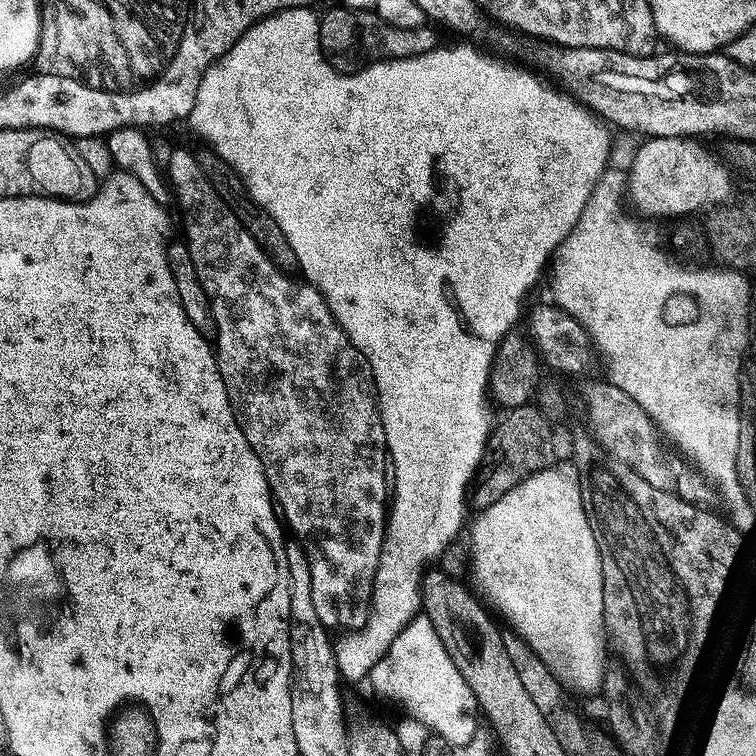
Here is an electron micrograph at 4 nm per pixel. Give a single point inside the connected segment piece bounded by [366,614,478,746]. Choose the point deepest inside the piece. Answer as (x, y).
(416, 673)

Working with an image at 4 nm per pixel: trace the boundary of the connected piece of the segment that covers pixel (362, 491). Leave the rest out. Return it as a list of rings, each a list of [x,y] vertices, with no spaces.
[[[176,148],[168,156],[168,176],[166,172],[166,180],[172,183],[172,188],[176,191],[176,200],[180,203],[180,208],[184,211],[184,224],[188,227],[188,237],[186,237],[186,243],[188,246],[188,253],[190,258],[194,258],[194,270],[198,270],[198,278],[202,282],[202,286],[206,290],[208,300],[212,303],[212,322],[214,325],[214,351],[216,353],[216,365],[218,370],[222,374],[222,382],[226,386],[226,394],[230,398],[232,408],[236,412],[236,421],[240,423],[240,429],[246,434],[246,442],[250,442],[250,446],[254,450],[254,454],[258,454],[258,458],[262,462],[264,467],[264,473],[268,479],[268,486],[272,489],[273,501],[278,505],[279,511],[282,513],[282,520],[285,525],[290,529],[295,539],[298,541],[301,548],[304,549],[306,558],[308,559],[308,565],[310,566],[310,594],[314,594],[314,611],[318,613],[318,618],[324,624],[325,628],[329,630],[351,630],[353,628],[360,628],[364,625],[365,618],[367,616],[368,601],[372,599],[372,583],[374,582],[374,574],[376,573],[376,566],[378,564],[378,554],[380,553],[381,542],[384,540],[384,522],[386,519],[386,501],[390,496],[390,484],[386,479],[386,452],[384,447],[384,431],[382,430],[382,422],[380,421],[380,409],[376,402],[376,386],[372,382],[372,369],[368,366],[368,361],[364,359],[357,348],[355,348],[350,342],[350,338],[342,331],[339,322],[337,322],[333,316],[332,311],[326,306],[326,302],[322,298],[322,294],[317,288],[313,288],[311,284],[307,282],[299,282],[295,284],[294,281],[288,277],[281,269],[276,267],[275,262],[269,258],[266,253],[260,249],[258,242],[254,242],[254,238],[250,238],[250,234],[242,226],[242,222],[238,222],[238,218],[230,209],[226,206],[226,202],[216,191],[210,181],[204,177],[204,172],[200,168],[200,163],[196,161],[195,155],[190,151],[187,152],[184,148]]]

